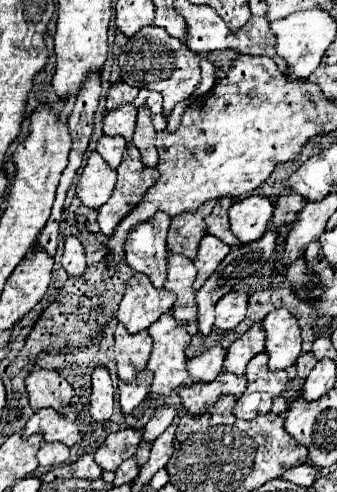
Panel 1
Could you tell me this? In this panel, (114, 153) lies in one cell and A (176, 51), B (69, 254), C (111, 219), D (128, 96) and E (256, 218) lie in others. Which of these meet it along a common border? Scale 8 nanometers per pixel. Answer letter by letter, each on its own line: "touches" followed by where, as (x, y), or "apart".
A: apart
B: apart
C: touches (122, 156)
D: apart
E: apart

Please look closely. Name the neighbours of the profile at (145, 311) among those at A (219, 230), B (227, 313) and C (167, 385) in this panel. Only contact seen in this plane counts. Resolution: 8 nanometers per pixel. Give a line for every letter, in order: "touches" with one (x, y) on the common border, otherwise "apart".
A: apart
B: apart
C: touches (158, 318)

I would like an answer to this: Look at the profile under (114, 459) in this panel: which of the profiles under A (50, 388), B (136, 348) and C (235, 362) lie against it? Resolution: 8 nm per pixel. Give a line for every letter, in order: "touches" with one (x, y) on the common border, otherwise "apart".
A: apart
B: apart
C: apart

